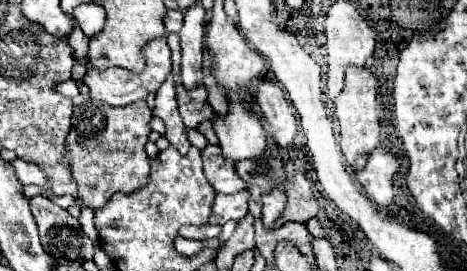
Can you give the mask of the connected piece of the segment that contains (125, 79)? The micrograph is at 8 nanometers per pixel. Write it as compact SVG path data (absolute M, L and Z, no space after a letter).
M154 39L152 43L148 43L148 47L144 47L144 55L146 55L146 67L142 73L136 73L136 75L132 75L130 71L124 71L120 67L116 67L116 69L90 67L86 71L86 75L82 77L82 81L90 87L90 99L116 107L116 105L128 105L128 103L144 101L144 95L158 91L162 81L170 75L170 47L168 47L166 39Z

